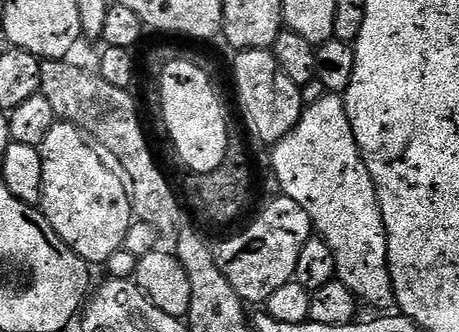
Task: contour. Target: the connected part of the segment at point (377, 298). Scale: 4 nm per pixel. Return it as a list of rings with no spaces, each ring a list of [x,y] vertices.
[[[326,94],[318,102],[307,105],[294,130],[286,134],[286,138],[279,140],[271,152],[272,172],[280,183],[279,191],[298,202],[302,210],[306,210],[313,229],[328,243],[330,250],[334,250],[336,279],[341,280],[363,303],[365,300],[366,303],[380,308],[376,310],[391,309],[395,305],[396,295],[388,269],[386,226],[382,222],[382,210],[376,187],[370,178],[370,170],[366,170],[366,162],[356,145],[343,95]]]

